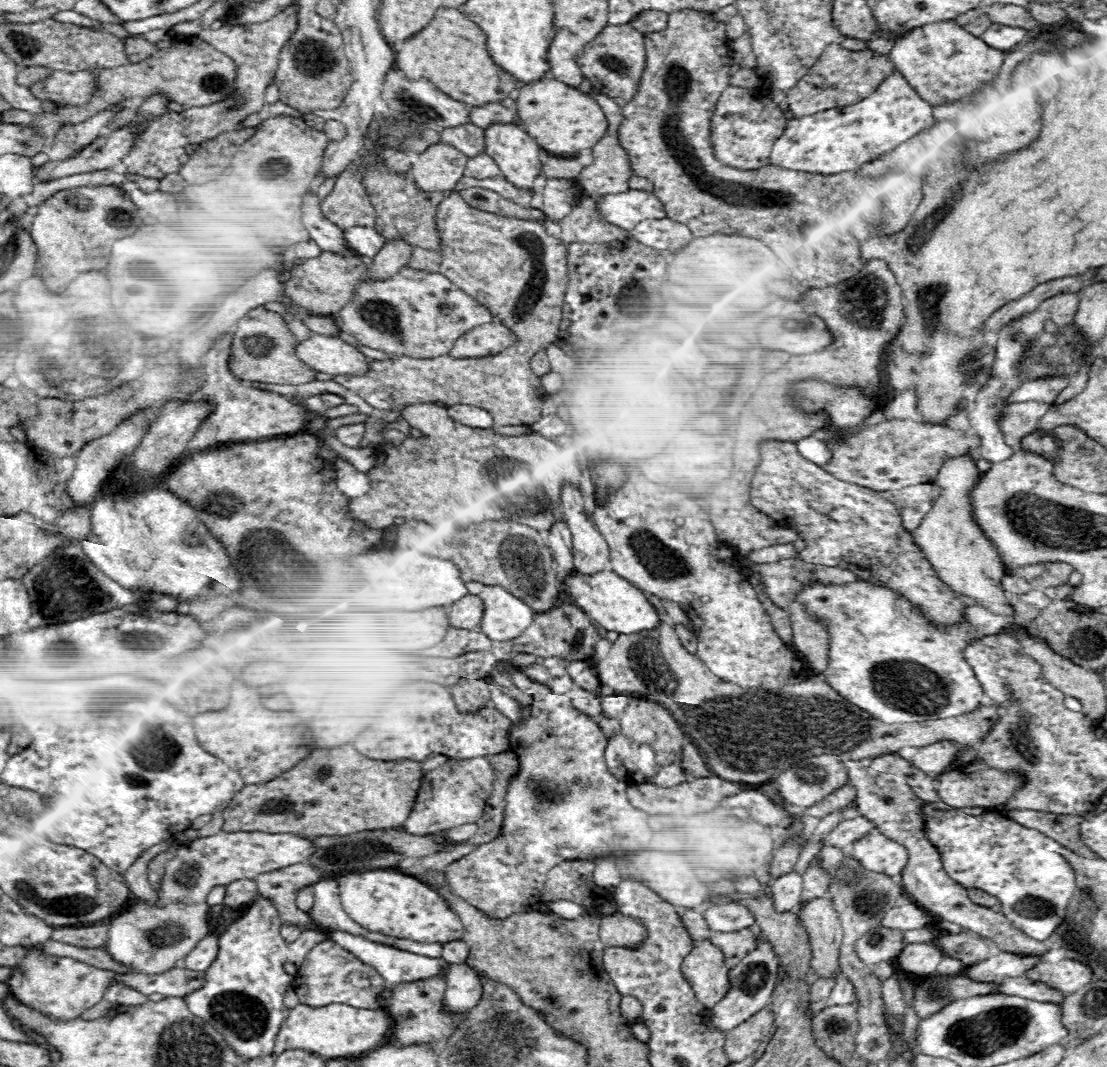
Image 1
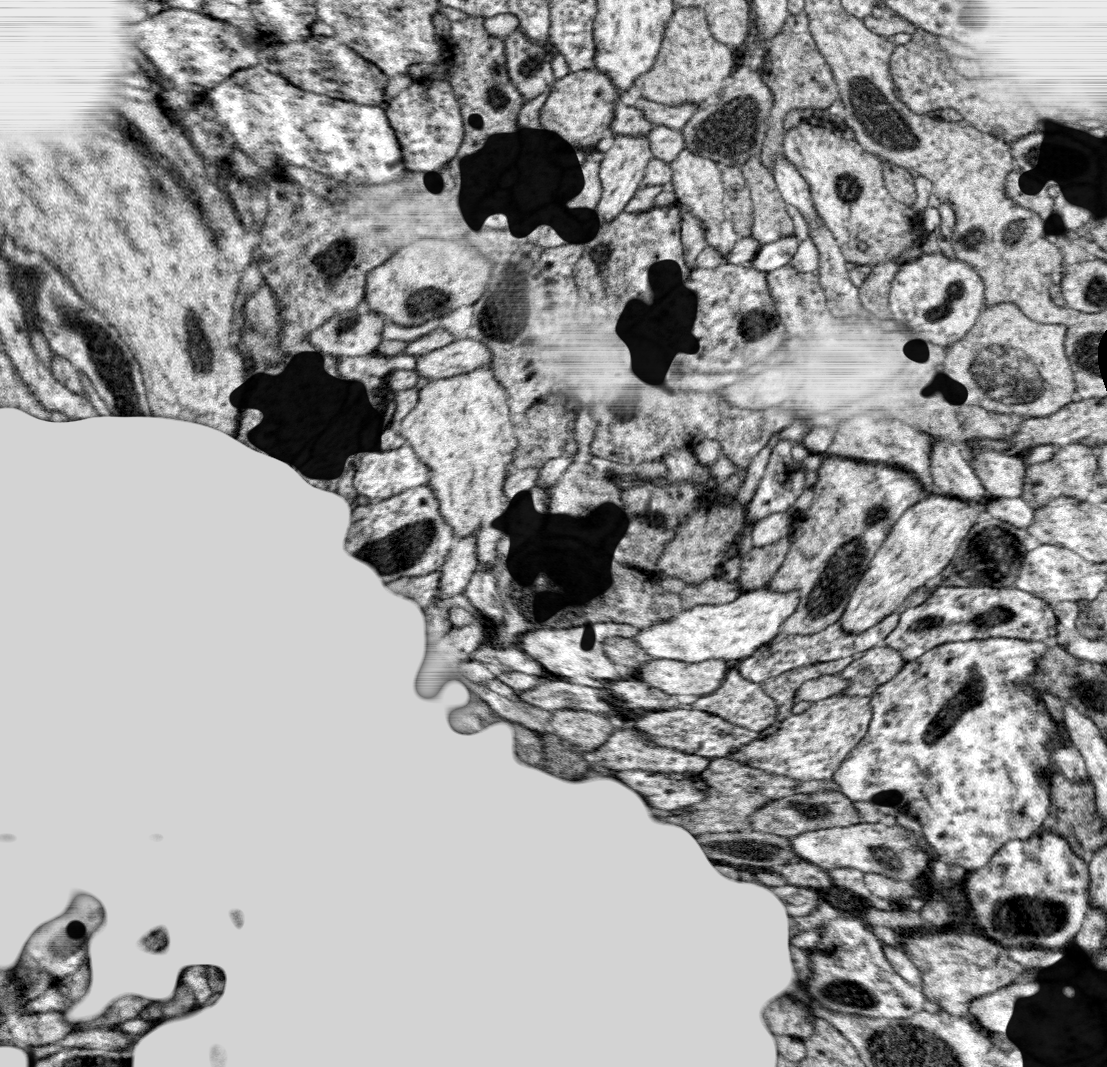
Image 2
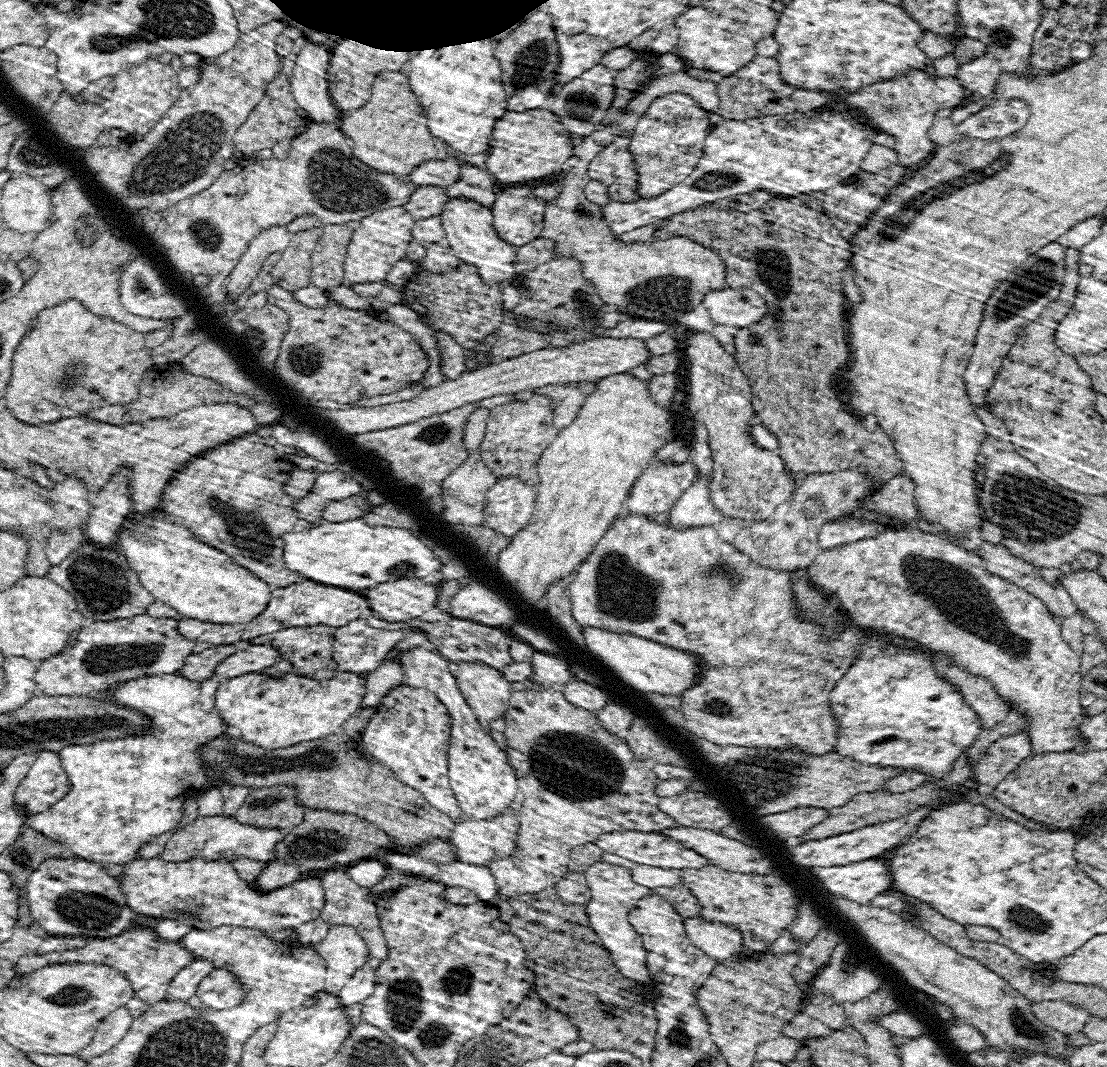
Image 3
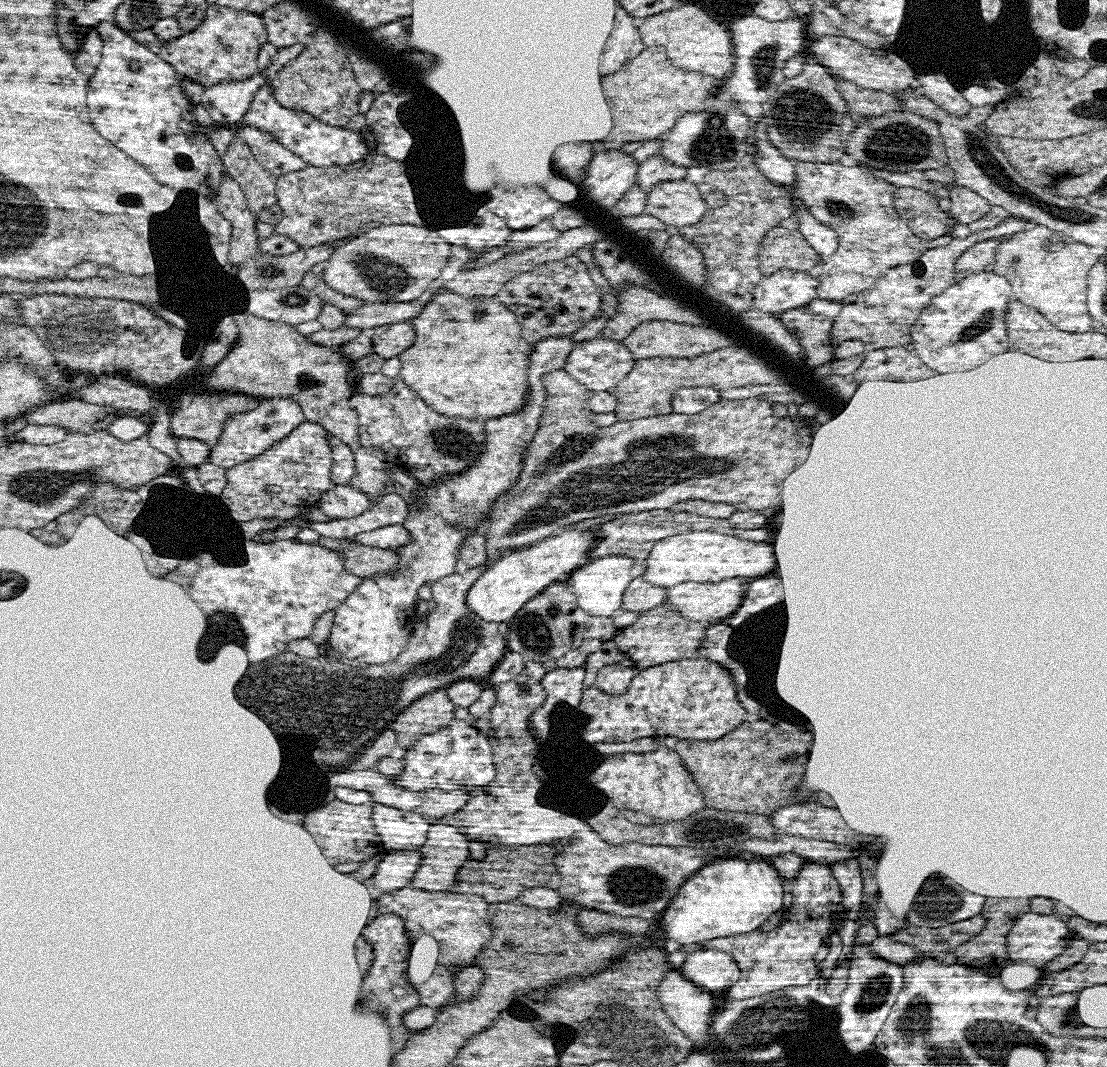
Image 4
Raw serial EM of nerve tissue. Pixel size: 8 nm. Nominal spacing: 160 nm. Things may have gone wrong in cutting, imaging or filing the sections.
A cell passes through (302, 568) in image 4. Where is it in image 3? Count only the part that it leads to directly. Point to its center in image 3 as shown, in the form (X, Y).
(896, 717)

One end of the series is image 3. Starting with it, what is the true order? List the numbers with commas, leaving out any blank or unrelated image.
3, 2, 1, 4

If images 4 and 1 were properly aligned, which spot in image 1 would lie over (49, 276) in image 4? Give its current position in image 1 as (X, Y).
(1092, 299)

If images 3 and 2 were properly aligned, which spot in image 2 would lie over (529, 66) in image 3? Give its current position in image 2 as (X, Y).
(567, 27)

